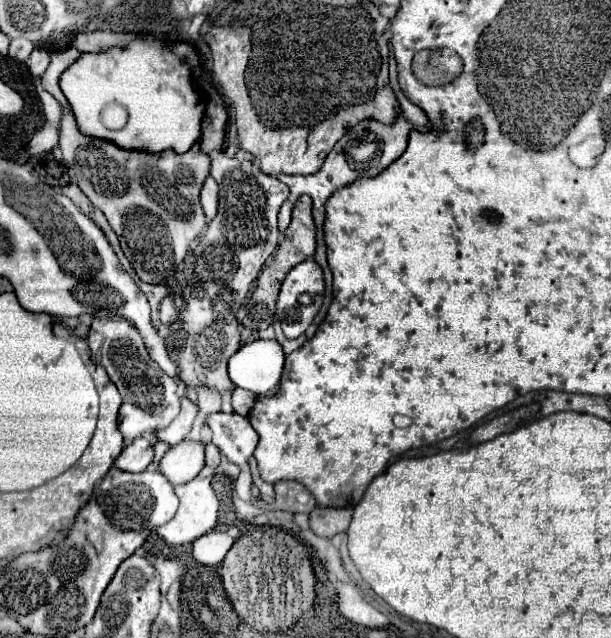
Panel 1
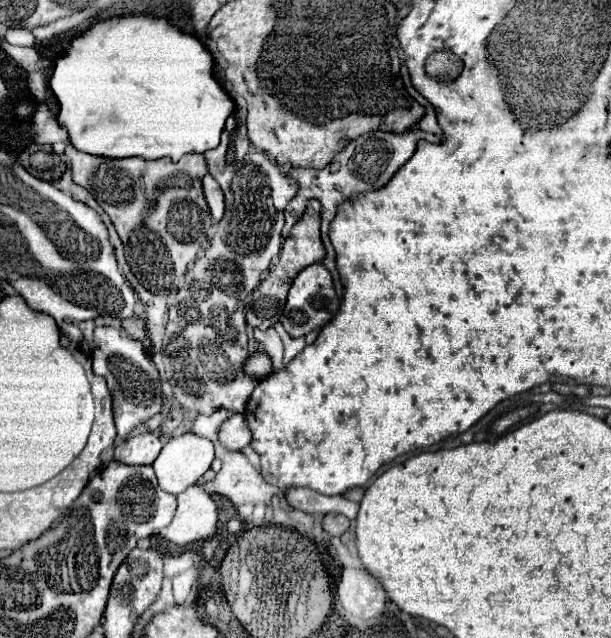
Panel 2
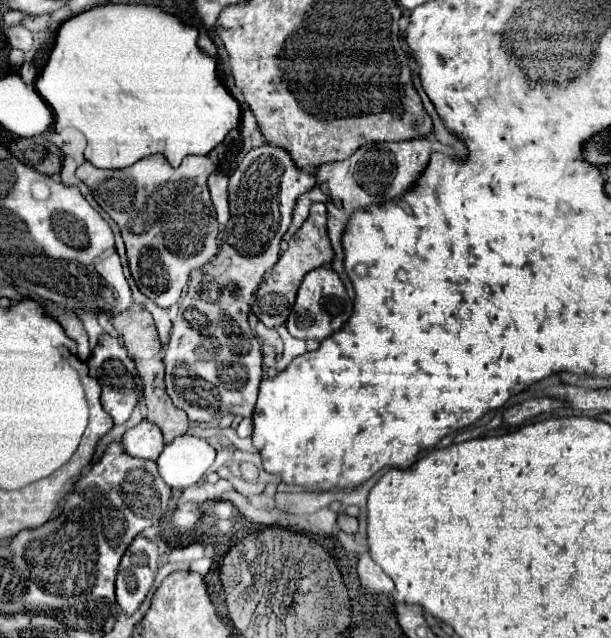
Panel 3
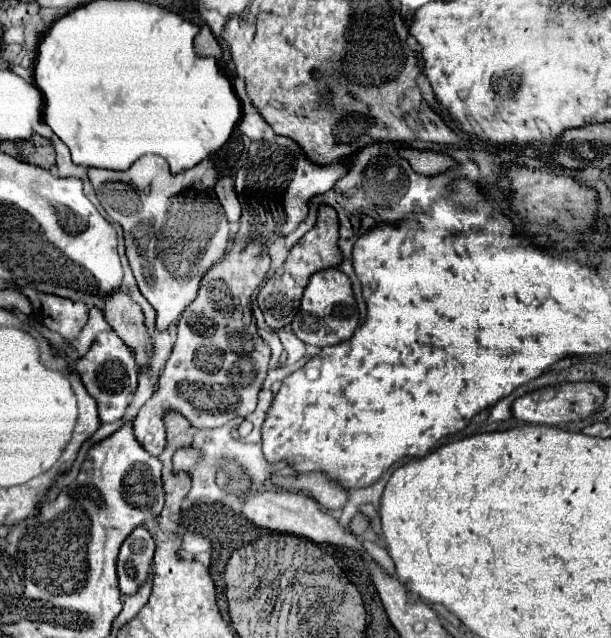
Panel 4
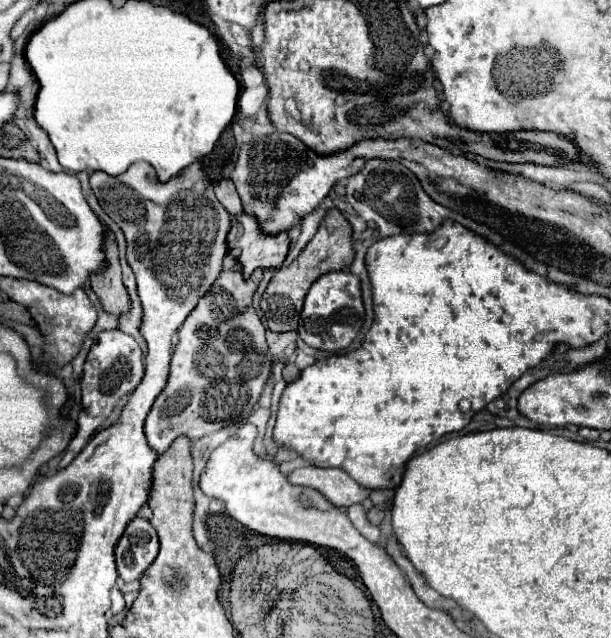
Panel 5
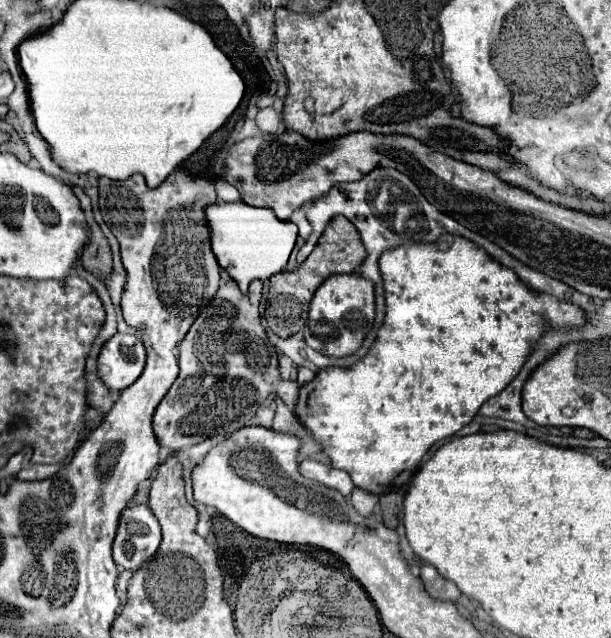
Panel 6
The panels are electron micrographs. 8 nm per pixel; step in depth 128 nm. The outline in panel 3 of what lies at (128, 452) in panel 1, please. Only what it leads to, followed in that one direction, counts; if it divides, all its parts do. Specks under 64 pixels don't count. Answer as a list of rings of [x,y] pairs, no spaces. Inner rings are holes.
[[[142,422],[134,428],[130,428],[124,434],[124,448],[126,452],[130,452],[132,456],[138,456],[142,460],[156,460],[158,454],[164,448],[164,440],[162,440],[162,432],[158,426],[150,424],[150,422]]]

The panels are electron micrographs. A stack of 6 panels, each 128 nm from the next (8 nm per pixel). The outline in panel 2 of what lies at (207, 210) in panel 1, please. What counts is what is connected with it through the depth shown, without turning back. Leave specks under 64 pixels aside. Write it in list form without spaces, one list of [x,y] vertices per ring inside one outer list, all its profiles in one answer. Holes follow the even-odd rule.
[[[206,174],[202,178],[202,184],[204,184],[204,196],[206,196],[206,202],[208,202],[210,214],[212,214],[214,222],[218,222],[224,214],[224,196],[222,196],[220,184],[210,174]]]

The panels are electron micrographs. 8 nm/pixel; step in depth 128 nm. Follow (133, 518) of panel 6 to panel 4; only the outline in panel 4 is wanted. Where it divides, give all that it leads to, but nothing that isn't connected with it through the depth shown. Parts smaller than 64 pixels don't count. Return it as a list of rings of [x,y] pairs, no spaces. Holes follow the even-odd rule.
[[[138,526],[122,544],[118,556],[118,582],[124,596],[132,596],[140,590],[152,572],[154,540],[144,526]]]

